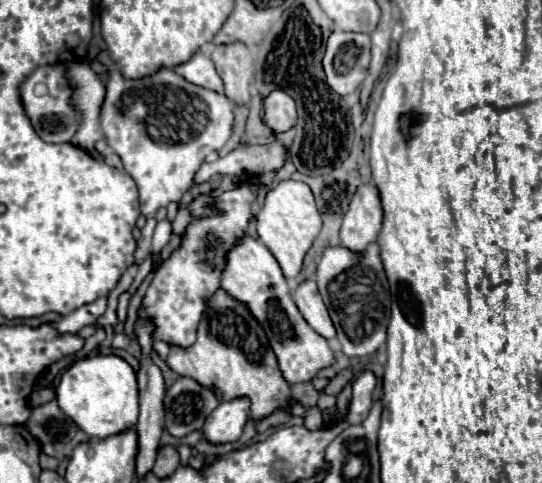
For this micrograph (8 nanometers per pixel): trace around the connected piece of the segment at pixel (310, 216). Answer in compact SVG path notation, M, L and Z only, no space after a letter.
M293 179L281 181L277 187L273 187L267 193L265 205L257 213L259 239L273 253L287 279L295 279L299 275L303 257L311 249L319 231L321 231L321 215L315 207L315 197L311 187L303 181L293 181Z

